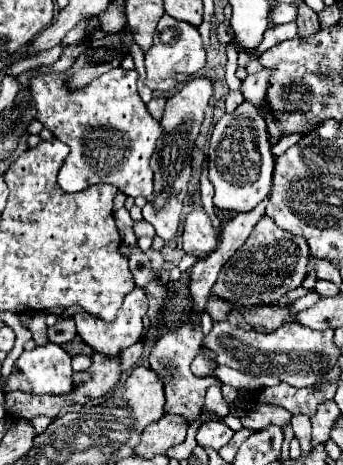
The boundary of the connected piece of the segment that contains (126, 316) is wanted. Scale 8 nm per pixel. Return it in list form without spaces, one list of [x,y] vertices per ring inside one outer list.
[[[133,289],[131,293],[125,295],[125,301],[115,317],[115,321],[101,321],[89,313],[79,313],[75,315],[75,325],[77,325],[77,335],[81,337],[81,341],[89,347],[93,347],[95,353],[103,353],[107,357],[117,357],[117,353],[121,353],[125,347],[131,347],[133,343],[137,343],[143,335],[143,315],[147,313],[147,297],[143,293],[143,289]]]

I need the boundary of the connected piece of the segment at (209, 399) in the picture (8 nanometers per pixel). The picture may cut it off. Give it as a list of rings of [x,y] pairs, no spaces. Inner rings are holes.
[[[211,385],[207,389],[207,395],[205,395],[205,407],[207,411],[215,413],[219,419],[223,419],[225,415],[229,415],[229,405],[225,403],[223,395],[221,395],[221,387],[219,385]]]

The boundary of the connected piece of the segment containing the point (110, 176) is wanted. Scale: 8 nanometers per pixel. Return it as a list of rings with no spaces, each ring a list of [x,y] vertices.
[[[31,69],[31,79],[29,79],[29,91],[31,91],[31,101],[37,109],[37,121],[49,129],[57,139],[61,139],[65,145],[69,145],[71,153],[67,155],[61,171],[59,171],[59,187],[67,193],[77,193],[89,185],[97,183],[109,183],[115,185],[121,193],[127,197],[149,197],[153,193],[153,171],[149,167],[149,159],[153,155],[155,143],[161,137],[163,129],[159,121],[155,121],[145,103],[141,101],[137,93],[137,71],[127,71],[127,69],[115,69],[109,71],[97,79],[93,79],[89,85],[81,89],[71,89],[67,87],[71,71],[55,73],[55,71],[41,71],[41,69]]]

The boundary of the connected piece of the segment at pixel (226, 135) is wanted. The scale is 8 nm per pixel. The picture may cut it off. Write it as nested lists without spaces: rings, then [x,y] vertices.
[[[251,103],[239,105],[233,113],[225,113],[211,135],[209,143],[209,181],[215,189],[213,205],[217,209],[247,213],[253,211],[271,191],[271,173],[275,157],[271,155],[267,123]]]

